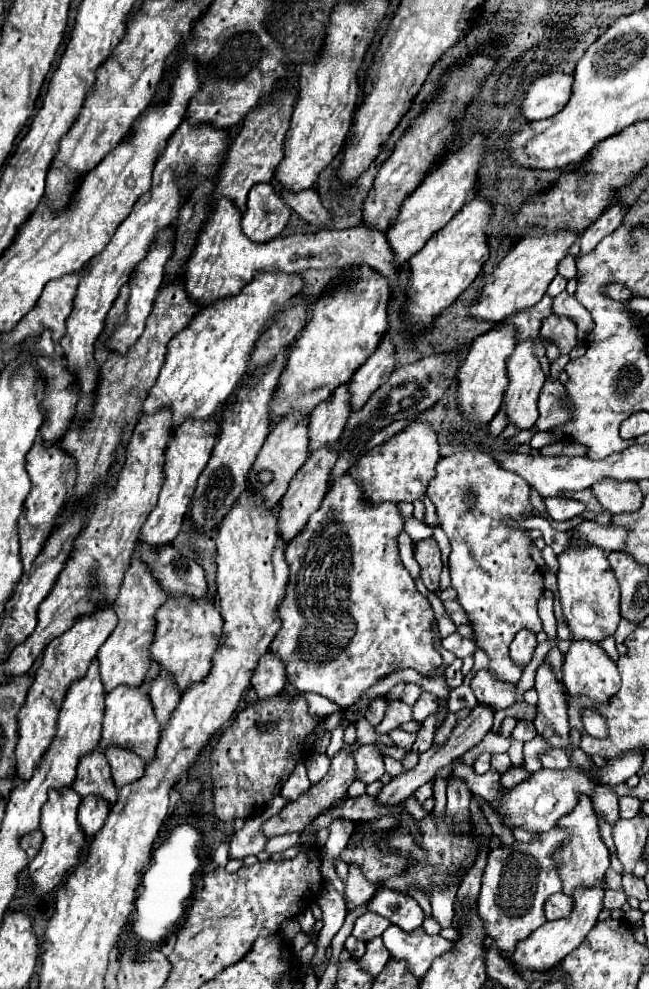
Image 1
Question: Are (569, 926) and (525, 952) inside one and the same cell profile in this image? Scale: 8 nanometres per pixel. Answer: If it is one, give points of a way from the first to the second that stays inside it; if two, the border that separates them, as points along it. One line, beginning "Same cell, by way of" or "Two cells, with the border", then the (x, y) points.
Same cell, by way of (531, 946)

